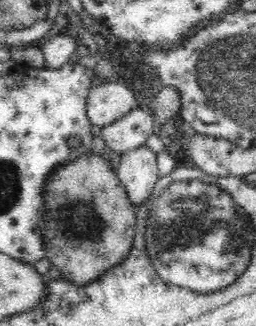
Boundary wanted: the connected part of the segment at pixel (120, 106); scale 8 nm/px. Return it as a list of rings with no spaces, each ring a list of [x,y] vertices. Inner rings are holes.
[[[120,81],[95,86],[87,94],[86,113],[99,127],[123,118],[136,107],[135,94]]]

